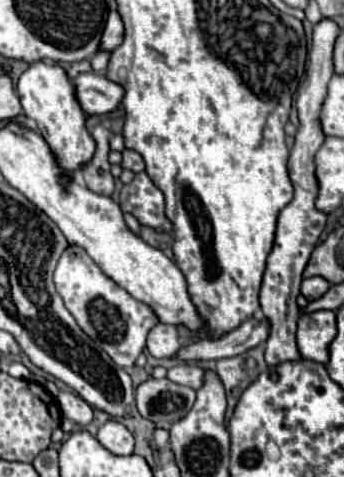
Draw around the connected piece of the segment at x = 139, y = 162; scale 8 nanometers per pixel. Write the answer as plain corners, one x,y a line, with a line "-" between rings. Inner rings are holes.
125,149
123,151
123,163
121,163
123,169
129,169
133,173
141,173
145,171
145,163
143,163
143,157
137,153
137,151
131,151
131,149

